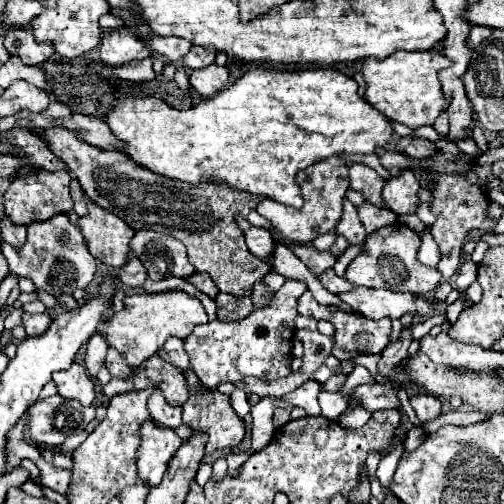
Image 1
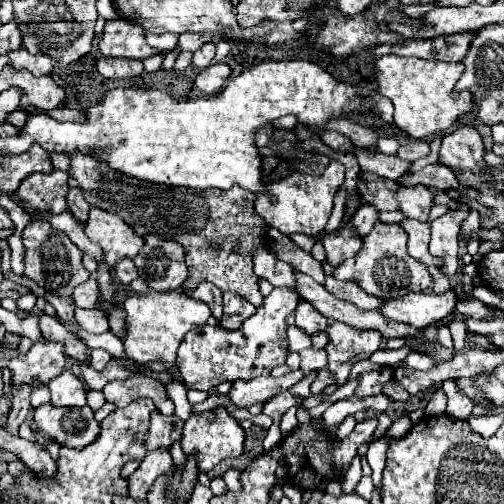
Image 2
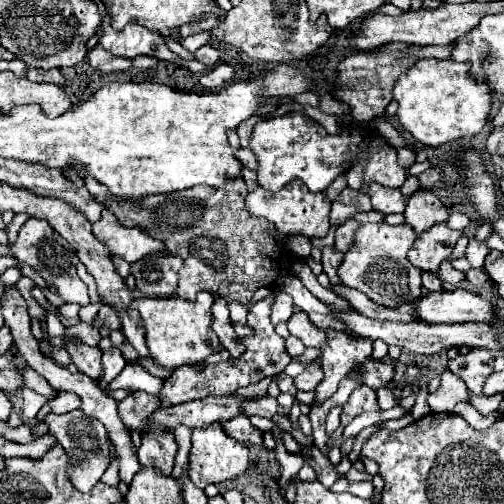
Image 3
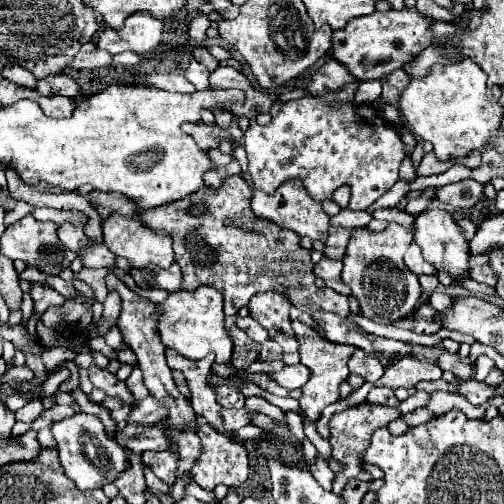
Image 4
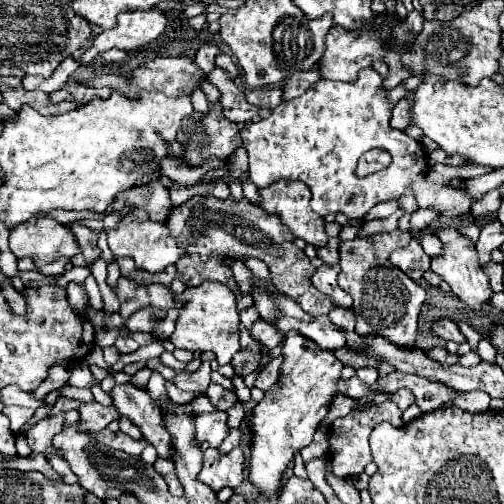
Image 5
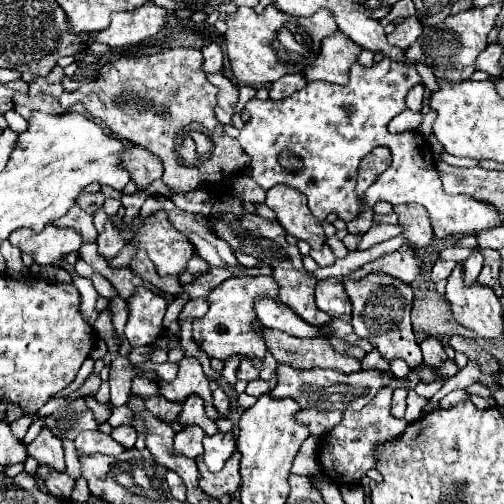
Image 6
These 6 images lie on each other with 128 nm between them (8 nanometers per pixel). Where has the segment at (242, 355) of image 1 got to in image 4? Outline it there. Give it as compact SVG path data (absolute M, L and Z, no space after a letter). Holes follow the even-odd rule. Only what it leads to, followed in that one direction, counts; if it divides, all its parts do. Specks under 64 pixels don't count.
M268 338L264 344L262 344L262 350L260 350L260 356L258 360L260 362L270 362L270 360L282 360L284 352L280 348L280 344L276 344L276 340ZM154 396L144 398L136 408L132 410L128 422L138 422L138 424L160 424L164 420L164 404L156 400Z

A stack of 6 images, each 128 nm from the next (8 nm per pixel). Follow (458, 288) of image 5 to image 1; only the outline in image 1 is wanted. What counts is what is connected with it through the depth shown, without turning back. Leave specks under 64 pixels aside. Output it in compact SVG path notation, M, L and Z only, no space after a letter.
M402 170L398 176L390 176L384 184L382 198L388 208L392 208L396 214L412 214L418 204L416 192L420 190L420 184L412 170Z

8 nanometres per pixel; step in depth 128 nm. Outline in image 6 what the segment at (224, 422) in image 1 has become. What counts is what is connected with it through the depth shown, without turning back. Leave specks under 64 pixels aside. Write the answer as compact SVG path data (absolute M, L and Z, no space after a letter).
M234 452L228 462L224 464L224 468L220 472L210 472L206 466L204 466L204 458L198 456L196 458L196 464L198 464L198 470L200 470L200 488L214 496L214 498L220 498L222 494L234 494L238 488L240 488L240 452Z

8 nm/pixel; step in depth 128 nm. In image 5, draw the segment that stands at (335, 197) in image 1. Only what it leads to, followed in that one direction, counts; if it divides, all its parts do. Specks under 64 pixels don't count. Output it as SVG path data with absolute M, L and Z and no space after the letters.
M278 180L276 184L262 188L260 208L264 208L268 214L276 214L294 236L306 240L308 244L324 246L328 242L324 218L312 212L310 192L304 182Z

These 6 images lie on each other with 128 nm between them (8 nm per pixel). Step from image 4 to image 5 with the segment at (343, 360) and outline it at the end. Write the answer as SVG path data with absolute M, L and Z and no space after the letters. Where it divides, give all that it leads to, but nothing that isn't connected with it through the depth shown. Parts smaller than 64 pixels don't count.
M300 332L286 334L282 356L284 364L280 388L266 392L264 400L256 404L254 414L250 418L254 438L248 478L266 496L270 496L278 488L282 472L294 458L294 452L312 442L316 428L330 410L330 404L336 396L340 372L344 368L344 364L334 356L334 352L322 350L318 344L312 344L312 340L308 340L306 336L300 336Z

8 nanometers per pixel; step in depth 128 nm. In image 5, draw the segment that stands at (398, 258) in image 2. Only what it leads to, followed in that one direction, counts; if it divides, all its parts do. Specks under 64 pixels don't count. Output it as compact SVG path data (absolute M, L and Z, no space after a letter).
M398 228L394 232L372 234L340 244L342 272L338 276L338 284L354 298L352 310L356 314L356 334L378 334L398 346L414 346L418 316L426 300L426 290L410 276L404 276L404 272L388 264L388 256L396 248L408 246L410 240L410 232Z

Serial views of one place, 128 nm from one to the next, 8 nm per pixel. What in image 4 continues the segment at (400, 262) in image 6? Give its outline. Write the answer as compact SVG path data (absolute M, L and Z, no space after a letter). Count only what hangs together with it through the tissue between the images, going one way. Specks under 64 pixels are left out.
M412 244L404 256L406 266L414 272L414 274L436 274L436 268L432 268L432 264L428 264L426 260L422 260L422 252L416 244Z

